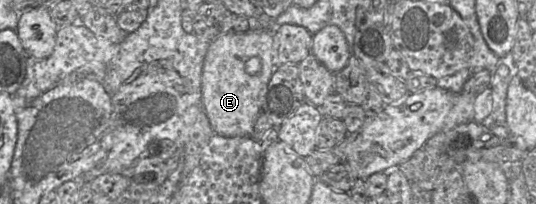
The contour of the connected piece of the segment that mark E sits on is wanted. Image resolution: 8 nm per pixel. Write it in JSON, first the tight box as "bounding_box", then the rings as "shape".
{"bounding_box":[201,25,275,137],"shape":[[[269,25],[269,28],[252,28],[245,33],[230,31],[209,43],[202,67],[201,106],[214,133],[226,137],[251,135],[254,123],[262,112],[265,89],[275,69],[273,30]]]}

